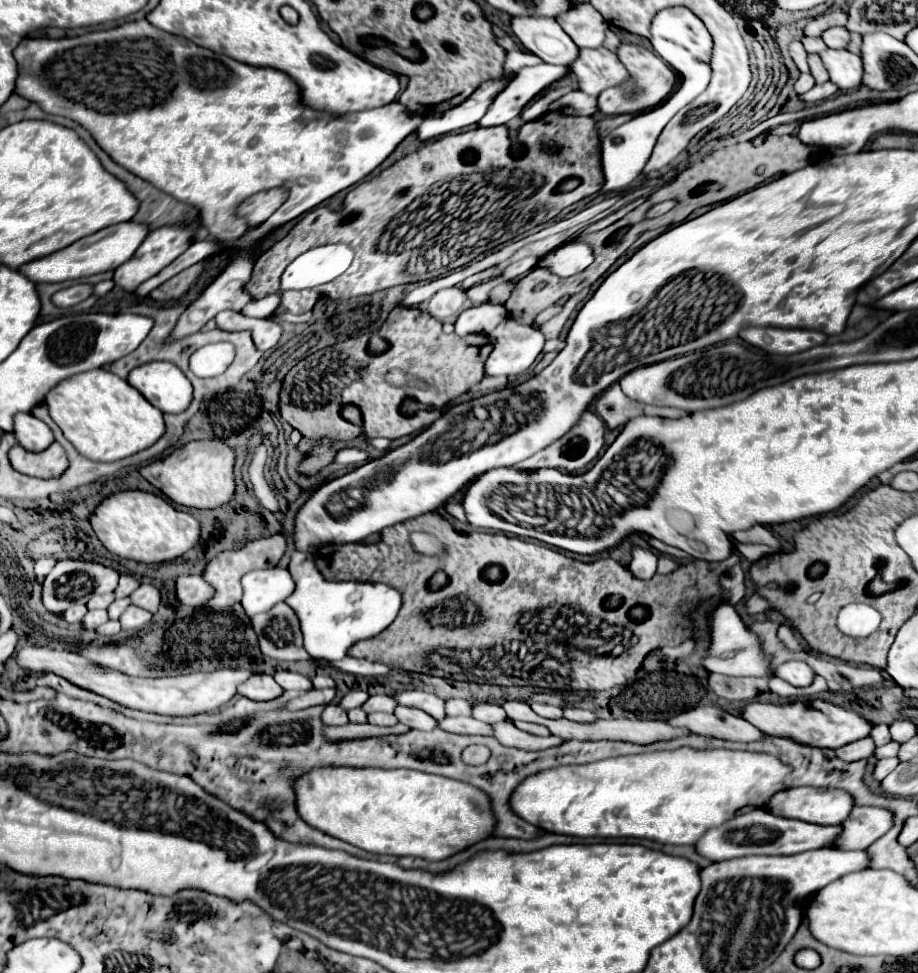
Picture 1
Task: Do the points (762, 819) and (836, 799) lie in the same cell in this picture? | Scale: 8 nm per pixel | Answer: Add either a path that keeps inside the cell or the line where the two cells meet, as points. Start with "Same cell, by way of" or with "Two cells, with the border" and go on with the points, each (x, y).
Two cells, with the border (766, 809), (769, 810), (769, 812), (772, 812), (773, 814), (783, 816), (783, 818), (802, 820), (803, 822), (810, 822), (811, 824), (841, 825)

